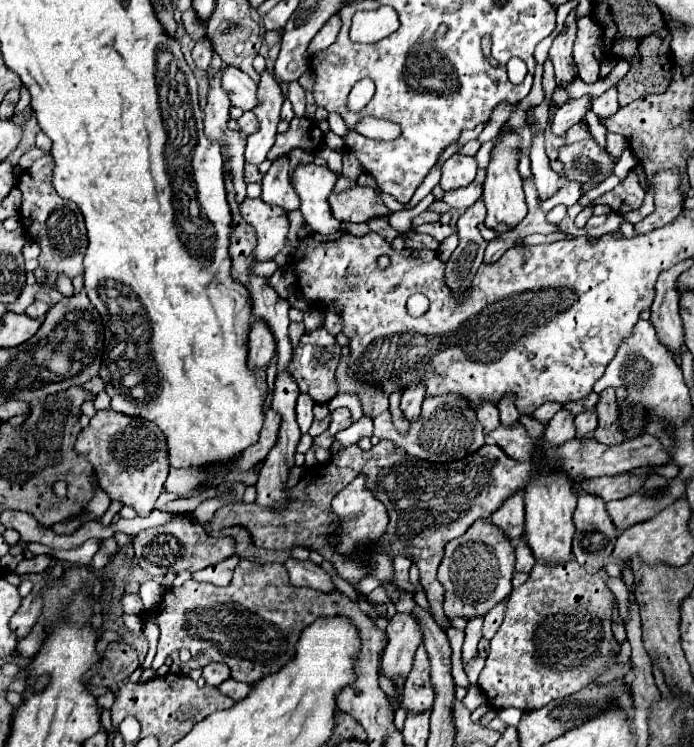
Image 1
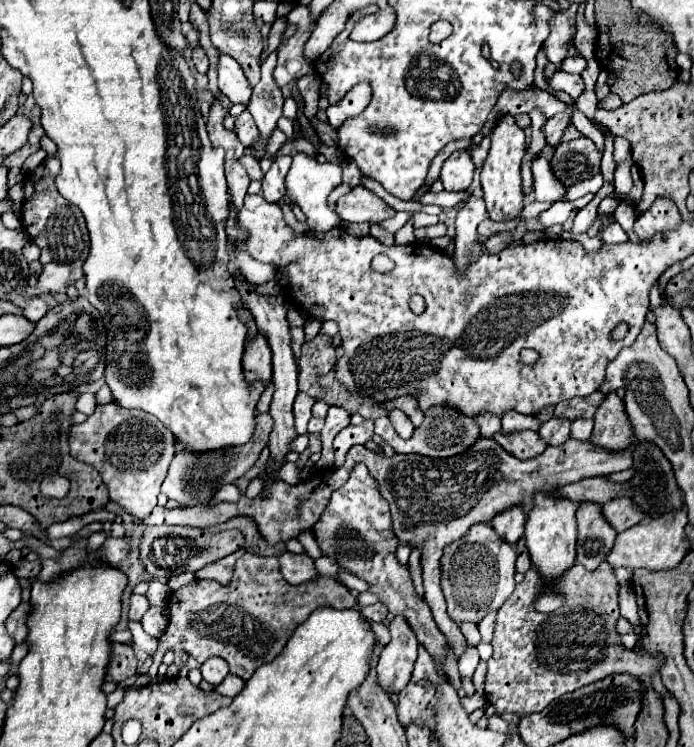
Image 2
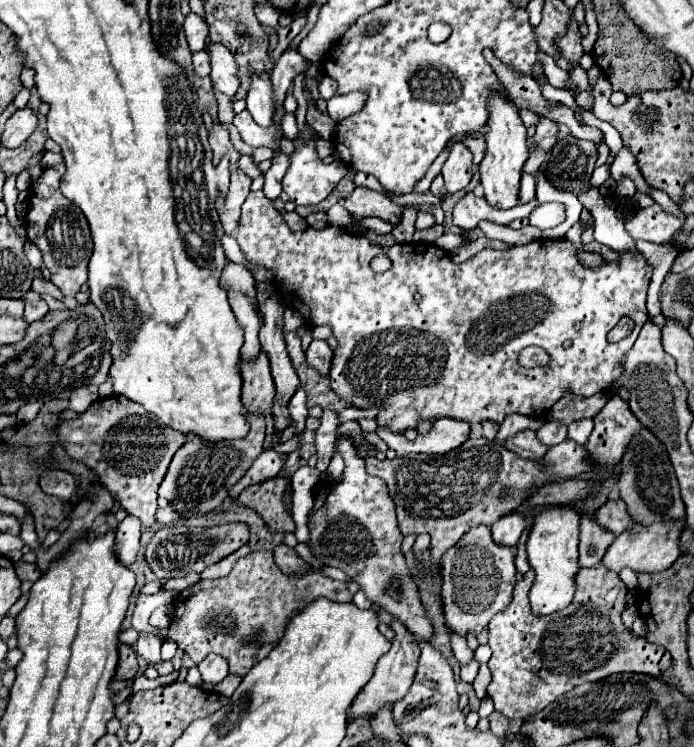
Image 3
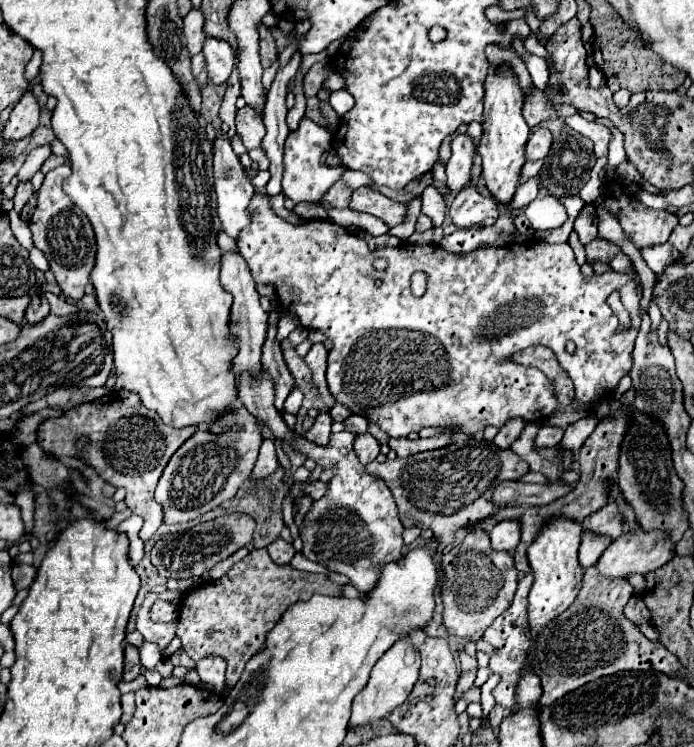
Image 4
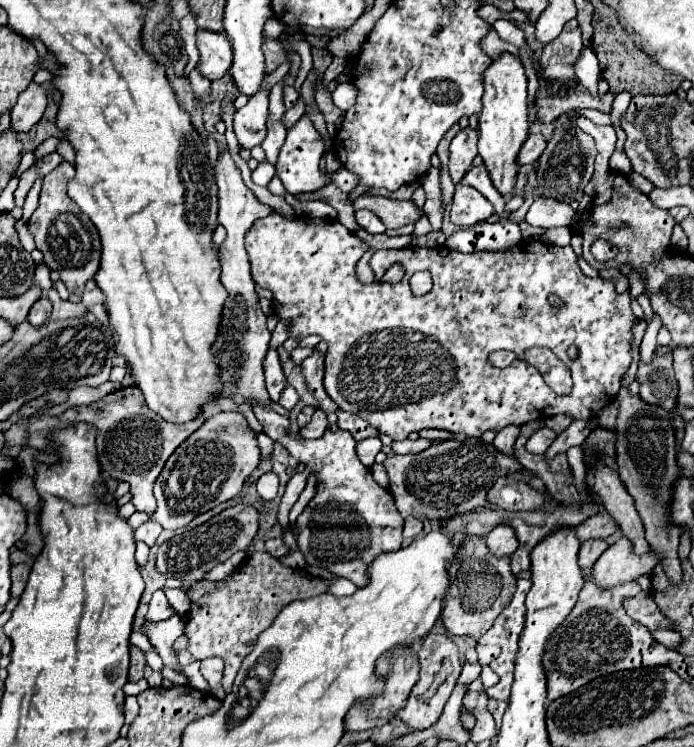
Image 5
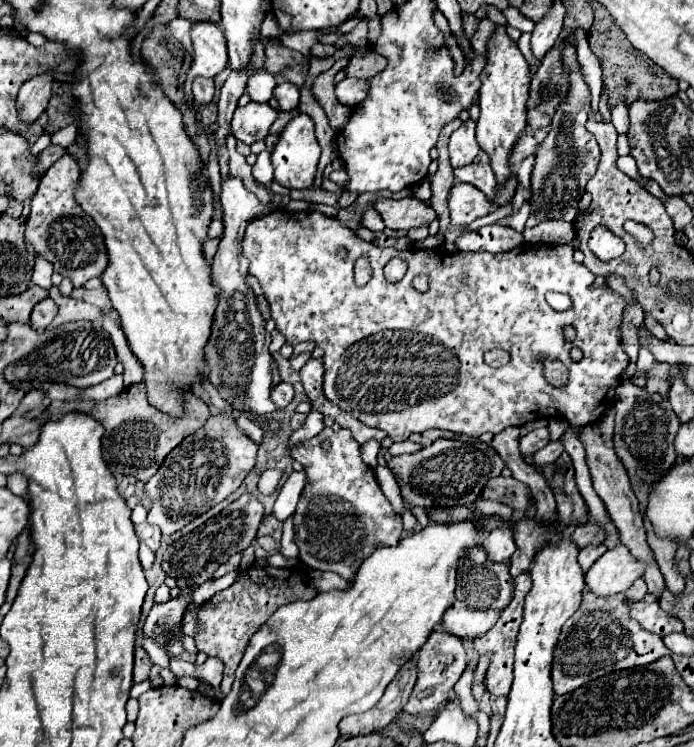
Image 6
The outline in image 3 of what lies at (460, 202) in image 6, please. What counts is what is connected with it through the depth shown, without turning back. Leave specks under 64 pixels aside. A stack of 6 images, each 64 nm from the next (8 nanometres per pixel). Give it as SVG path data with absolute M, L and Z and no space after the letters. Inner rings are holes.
M466 192L456 202L456 206L452 210L452 218L454 218L456 226L460 226L464 230L474 230L478 226L478 222L484 220L484 218L494 218L496 222L502 222L502 224L508 224L514 218L526 218L536 204L538 204L538 200L532 200L524 206L514 206L510 210L500 210L500 208L490 206L486 198L478 198L474 192Z

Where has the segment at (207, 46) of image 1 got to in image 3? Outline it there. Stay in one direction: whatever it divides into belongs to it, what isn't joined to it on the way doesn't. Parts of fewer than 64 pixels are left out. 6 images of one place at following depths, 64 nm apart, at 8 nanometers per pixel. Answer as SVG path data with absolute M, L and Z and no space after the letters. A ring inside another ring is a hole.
M196 52L192 55L192 63L194 72L198 78L206 78L210 72L210 64L208 64L208 54L206 52Z

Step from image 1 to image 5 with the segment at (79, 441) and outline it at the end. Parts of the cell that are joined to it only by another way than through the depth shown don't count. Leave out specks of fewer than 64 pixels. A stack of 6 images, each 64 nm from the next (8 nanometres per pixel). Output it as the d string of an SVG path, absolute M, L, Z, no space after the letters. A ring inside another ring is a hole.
M128 386L128 388L116 390L116 392L108 394L108 396L104 396L102 400L92 402L88 406L68 408L60 416L32 416L32 418L20 416L16 420L16 424L26 428L26 446L40 450L40 448L46 446L46 434L52 428L70 426L70 424L74 424L78 420L90 422L90 424L94 424L98 428L96 444L98 444L98 460L102 464L102 470L112 478L130 482L132 502L134 502L136 510L144 510L148 516L152 516L152 512L156 510L156 498L152 494L152 484L154 484L156 476L164 468L168 456L192 432L196 432L204 424L204 414L200 412L194 420L184 422L184 424L166 422L162 416L158 416L156 412L152 412L146 406L144 396L142 396L138 386ZM148 520L146 524L142 524L142 526L138 526L138 528L134 530L136 540L146 542L148 546L154 546L154 544L156 544L156 538L160 536L160 532L162 532L160 524L154 524L154 522L150 522L150 520Z

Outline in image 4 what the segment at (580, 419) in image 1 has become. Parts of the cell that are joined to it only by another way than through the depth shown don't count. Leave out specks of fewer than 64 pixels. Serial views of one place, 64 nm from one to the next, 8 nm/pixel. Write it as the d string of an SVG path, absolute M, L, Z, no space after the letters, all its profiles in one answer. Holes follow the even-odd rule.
M594 414L582 418L582 420L574 422L574 424L570 424L570 426L566 428L566 432L564 432L562 442L560 442L558 446L564 448L564 450L574 450L574 452L578 452L580 446L584 444L584 440L586 440L586 438L592 434L592 430L596 428L596 424L598 424L598 418L596 418Z

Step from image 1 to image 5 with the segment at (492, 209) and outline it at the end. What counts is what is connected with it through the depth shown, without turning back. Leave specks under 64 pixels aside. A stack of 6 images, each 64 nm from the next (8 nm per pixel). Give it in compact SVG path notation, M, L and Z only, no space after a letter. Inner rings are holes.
M502 52L484 72L484 96L482 96L482 110L478 118L478 154L484 158L484 164L490 172L490 178L502 196L512 196L514 182L516 182L516 156L522 142L528 136L528 78L524 72L524 64L518 56L510 52Z

